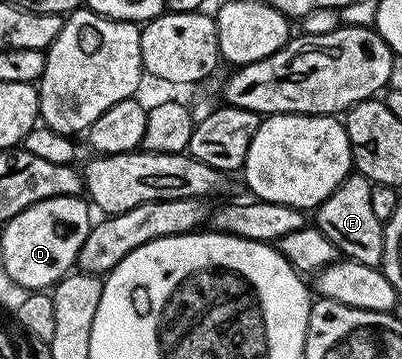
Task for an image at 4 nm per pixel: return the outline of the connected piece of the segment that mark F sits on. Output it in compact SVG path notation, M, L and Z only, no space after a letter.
M356 173L349 174L337 186L335 193L331 193L331 197L327 197L315 209L315 215L317 215L315 225L346 260L380 268L383 261L385 229L383 220L375 217L373 206L371 206L373 188L374 184L370 183L367 177Z

